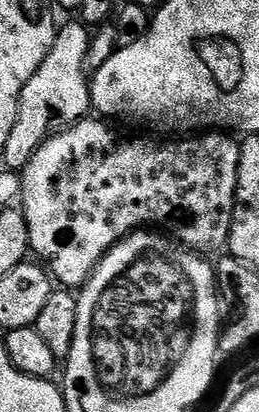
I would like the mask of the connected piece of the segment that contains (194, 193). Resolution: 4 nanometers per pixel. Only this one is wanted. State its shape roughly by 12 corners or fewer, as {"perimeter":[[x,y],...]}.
{"perimeter":[[98,116],[21,171],[29,250],[81,288],[152,227],[231,237],[227,132],[122,138]]}

